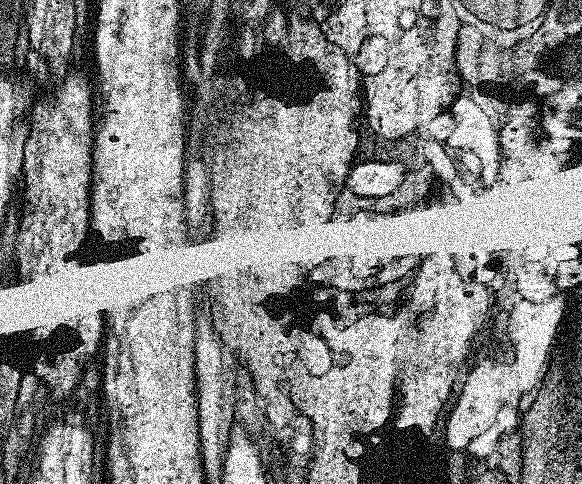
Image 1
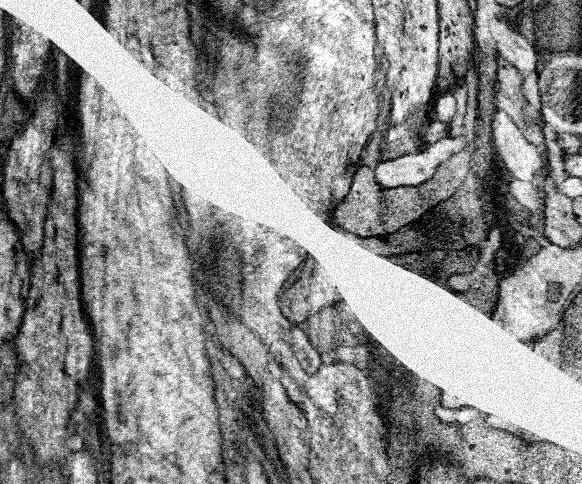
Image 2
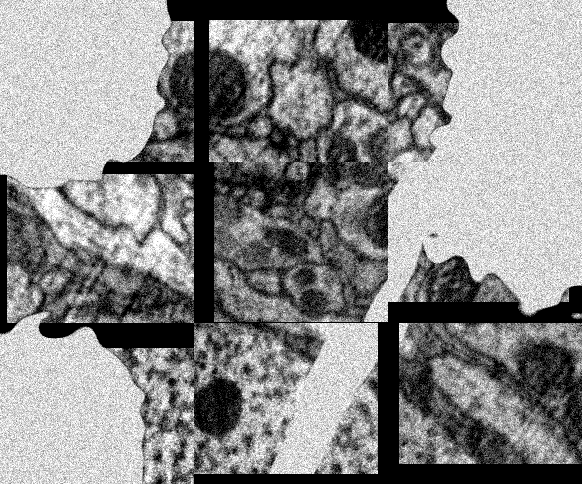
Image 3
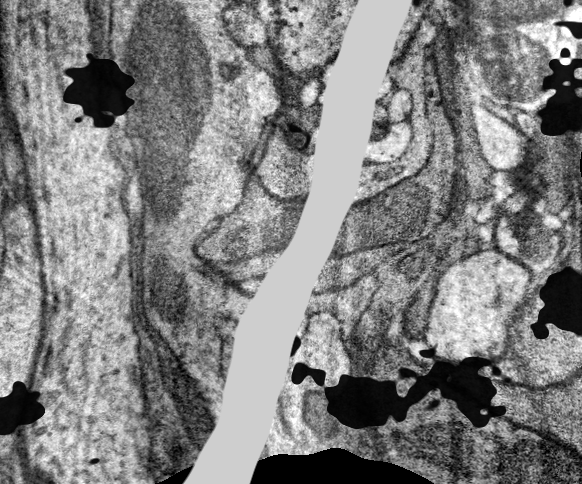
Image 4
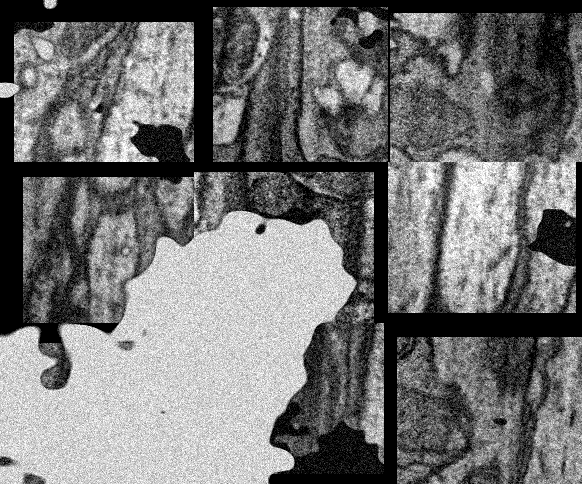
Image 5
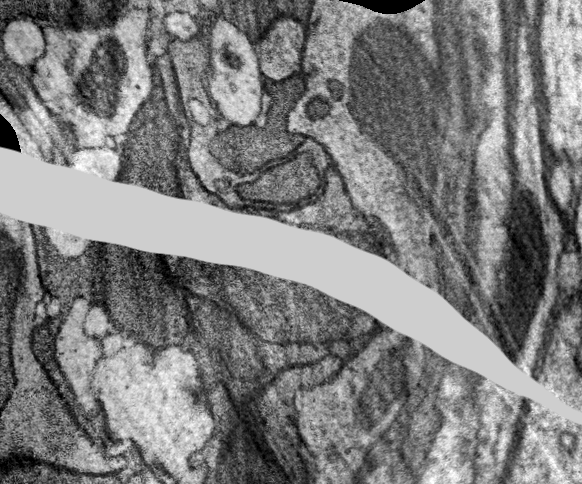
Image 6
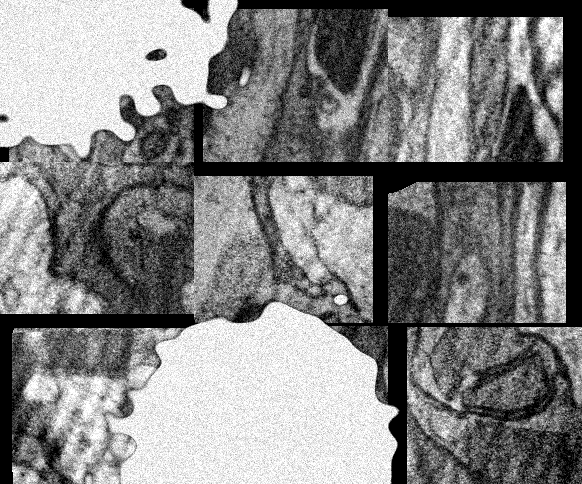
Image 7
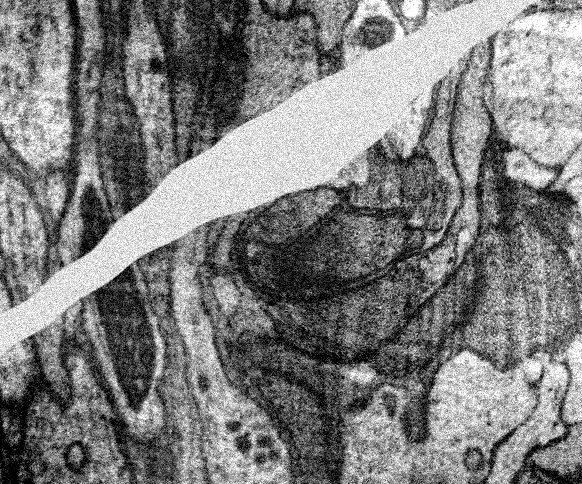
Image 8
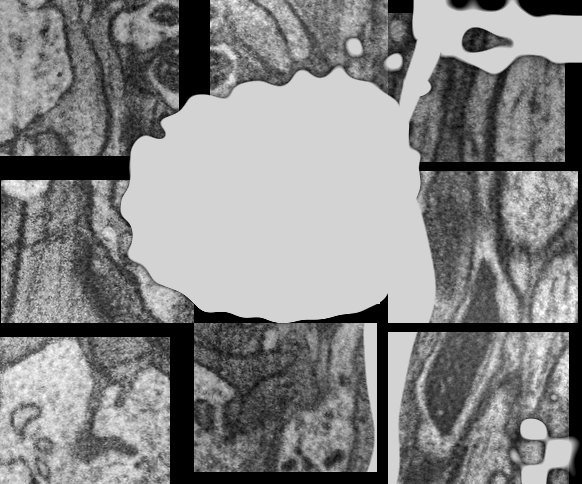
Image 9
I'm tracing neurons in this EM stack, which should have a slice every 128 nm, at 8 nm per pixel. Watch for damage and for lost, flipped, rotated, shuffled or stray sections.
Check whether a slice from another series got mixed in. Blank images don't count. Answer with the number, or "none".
3

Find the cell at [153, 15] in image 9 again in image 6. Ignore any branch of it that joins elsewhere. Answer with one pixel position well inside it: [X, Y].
[180, 25]

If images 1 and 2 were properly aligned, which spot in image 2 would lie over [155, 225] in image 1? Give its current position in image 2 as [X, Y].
[152, 269]

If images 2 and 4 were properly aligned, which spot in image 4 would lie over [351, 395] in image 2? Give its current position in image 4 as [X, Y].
[333, 342]

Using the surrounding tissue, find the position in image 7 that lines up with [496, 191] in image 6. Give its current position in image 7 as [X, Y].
[486, 92]

